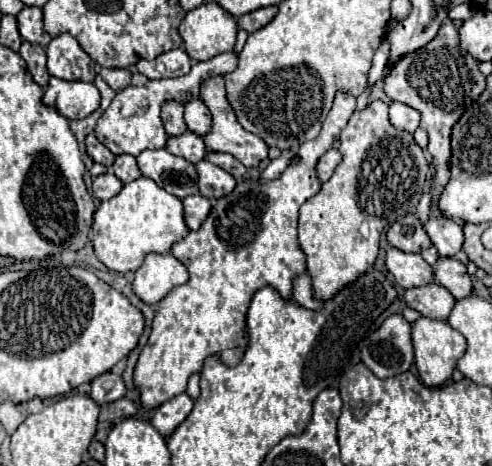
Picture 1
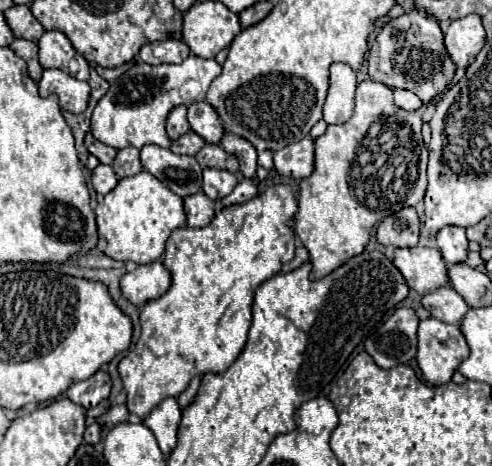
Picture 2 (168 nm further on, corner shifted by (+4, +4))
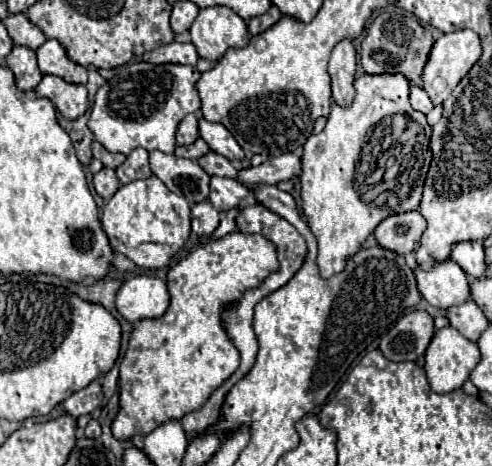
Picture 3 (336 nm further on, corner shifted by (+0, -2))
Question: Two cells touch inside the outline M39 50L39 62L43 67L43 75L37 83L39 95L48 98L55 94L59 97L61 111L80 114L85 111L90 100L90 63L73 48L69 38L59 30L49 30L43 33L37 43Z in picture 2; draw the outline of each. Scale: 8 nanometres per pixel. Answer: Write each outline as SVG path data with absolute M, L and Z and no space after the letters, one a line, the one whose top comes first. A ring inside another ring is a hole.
M59 30L43 33L37 43L43 69L61 70L81 81L89 81L90 63L73 48L69 38Z
M56 68L44 69L37 87L42 98L48 98L51 94L57 95L61 111L72 112L72 114L83 113L90 100L88 81L77 80Z

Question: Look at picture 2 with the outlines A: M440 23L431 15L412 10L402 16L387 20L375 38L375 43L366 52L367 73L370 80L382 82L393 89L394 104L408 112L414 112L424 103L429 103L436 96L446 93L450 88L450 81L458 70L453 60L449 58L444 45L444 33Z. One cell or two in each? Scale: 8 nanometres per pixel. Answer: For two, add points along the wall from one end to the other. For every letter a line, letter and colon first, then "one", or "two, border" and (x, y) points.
A: two, border (393, 89), (409, 89), (423, 103)

